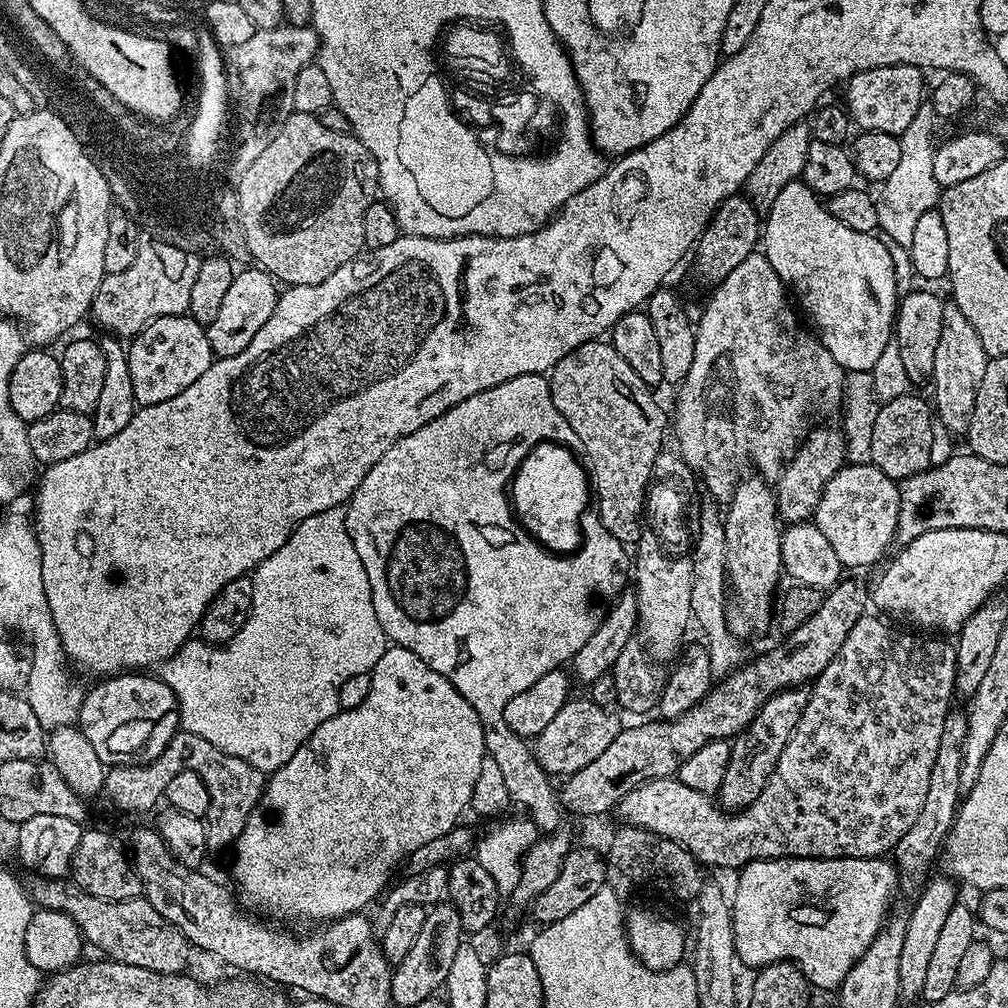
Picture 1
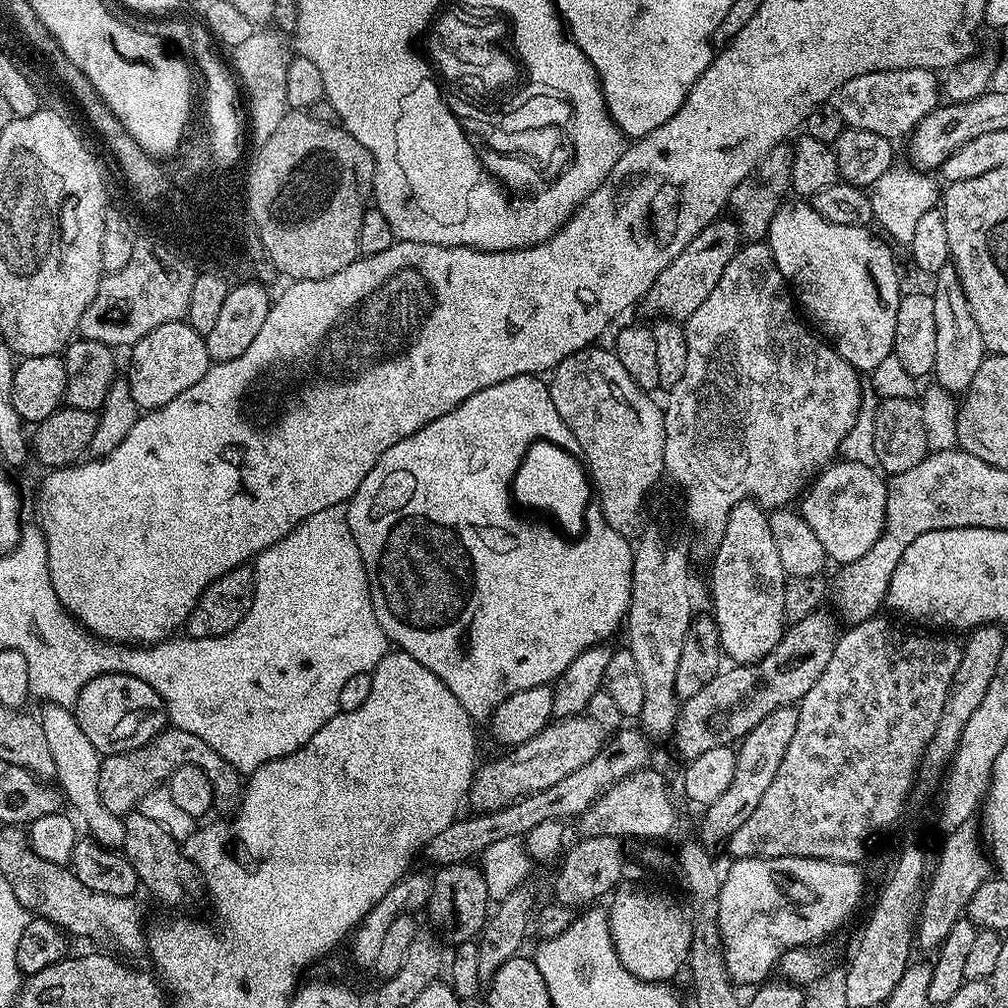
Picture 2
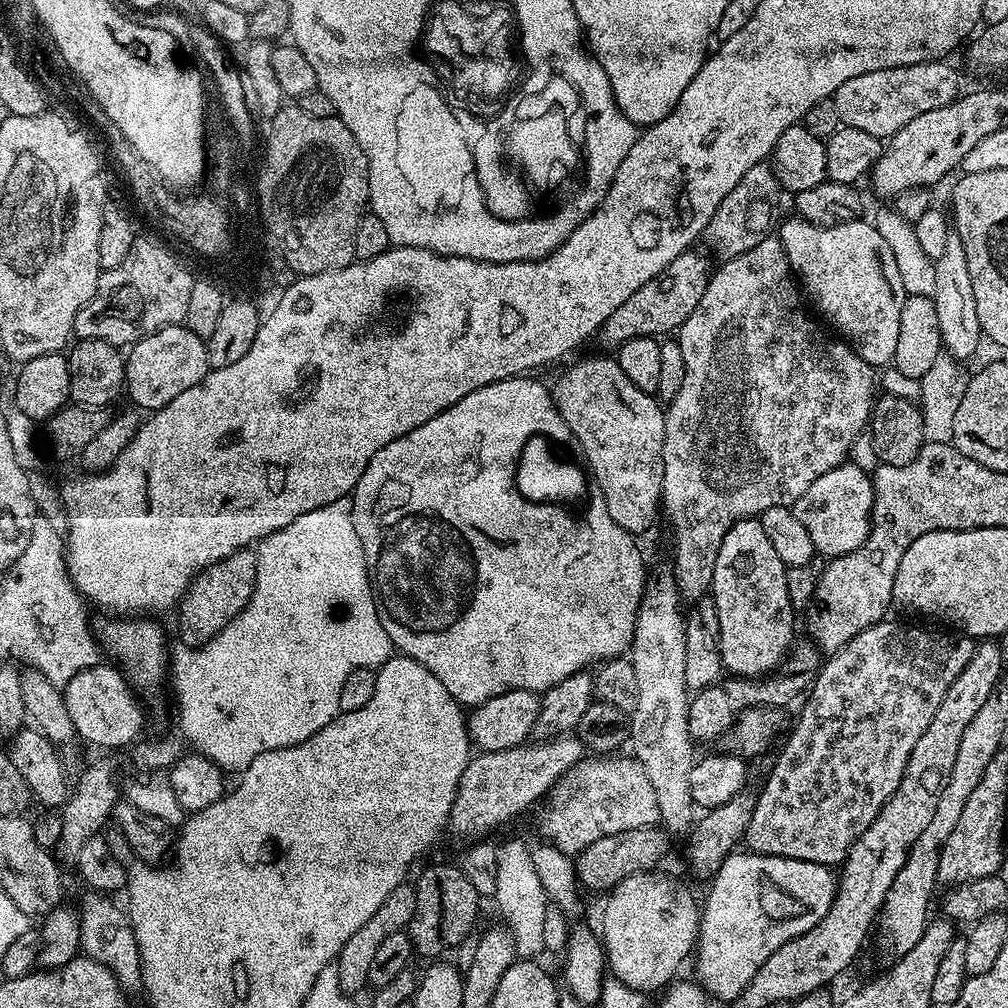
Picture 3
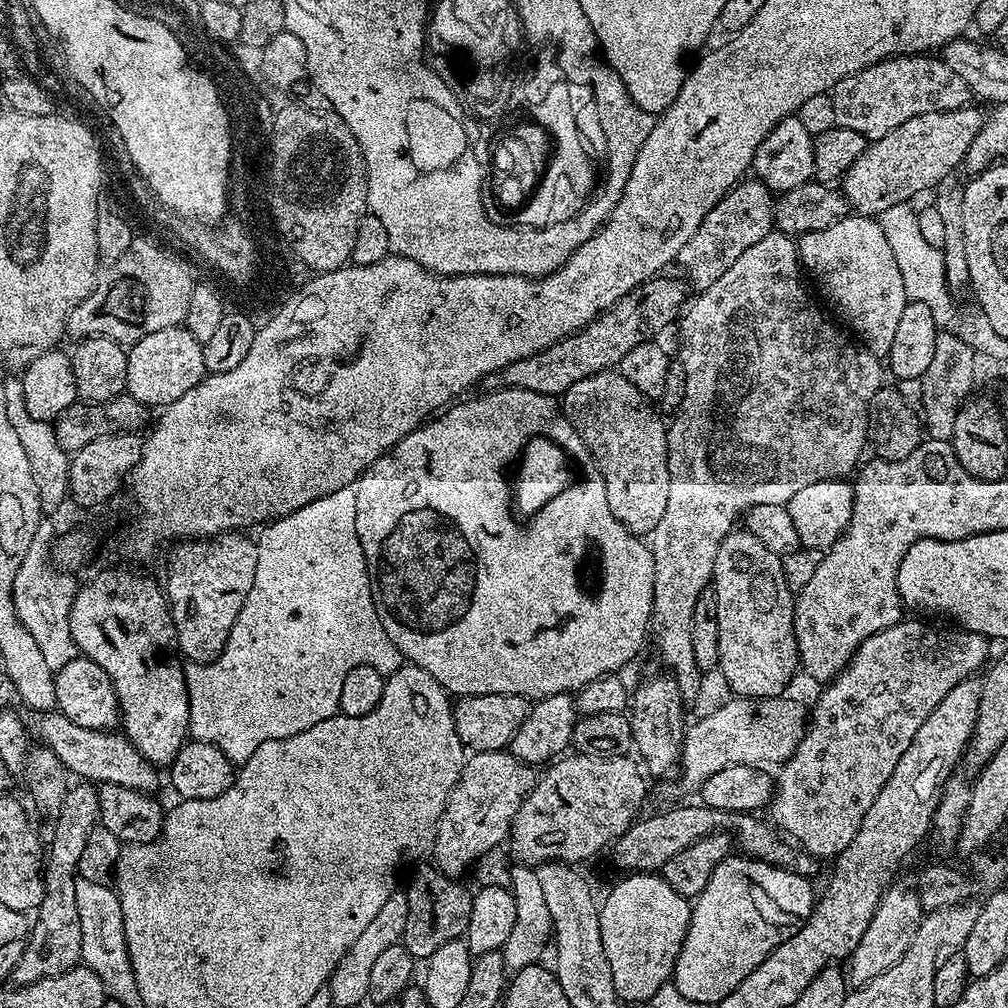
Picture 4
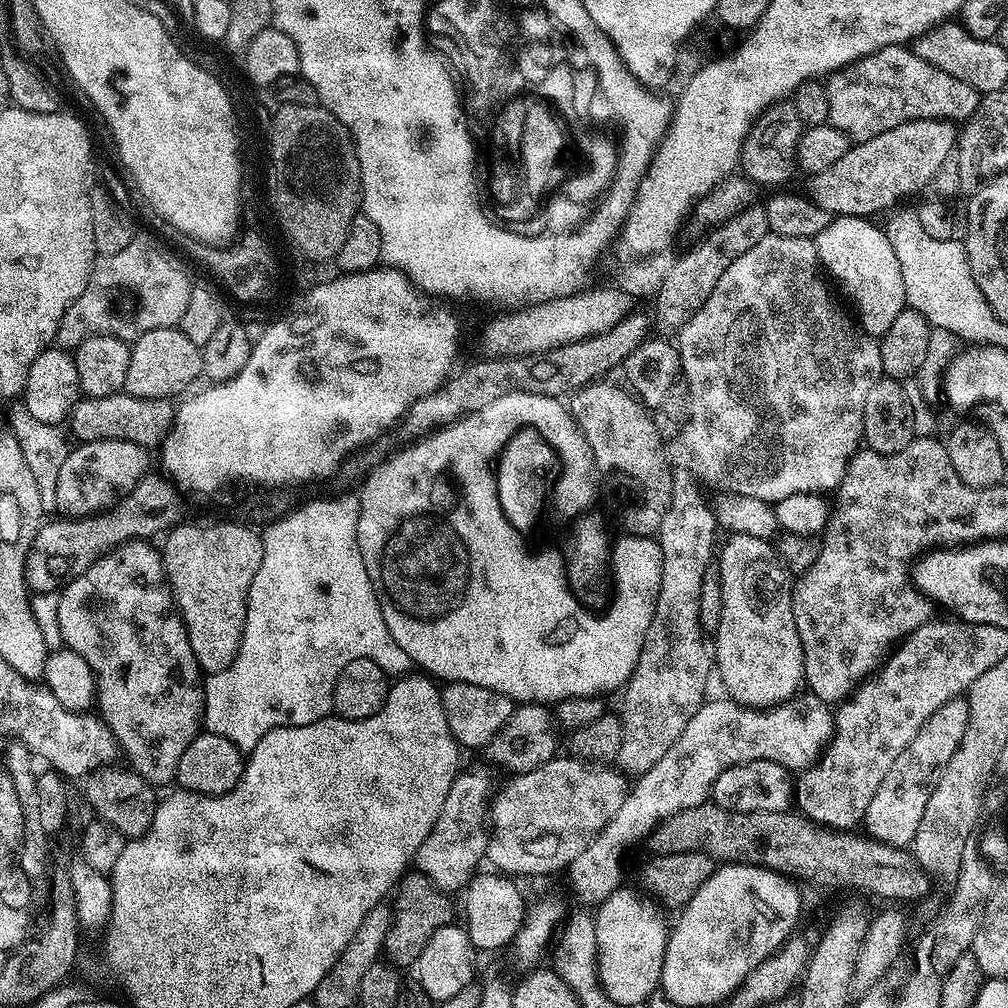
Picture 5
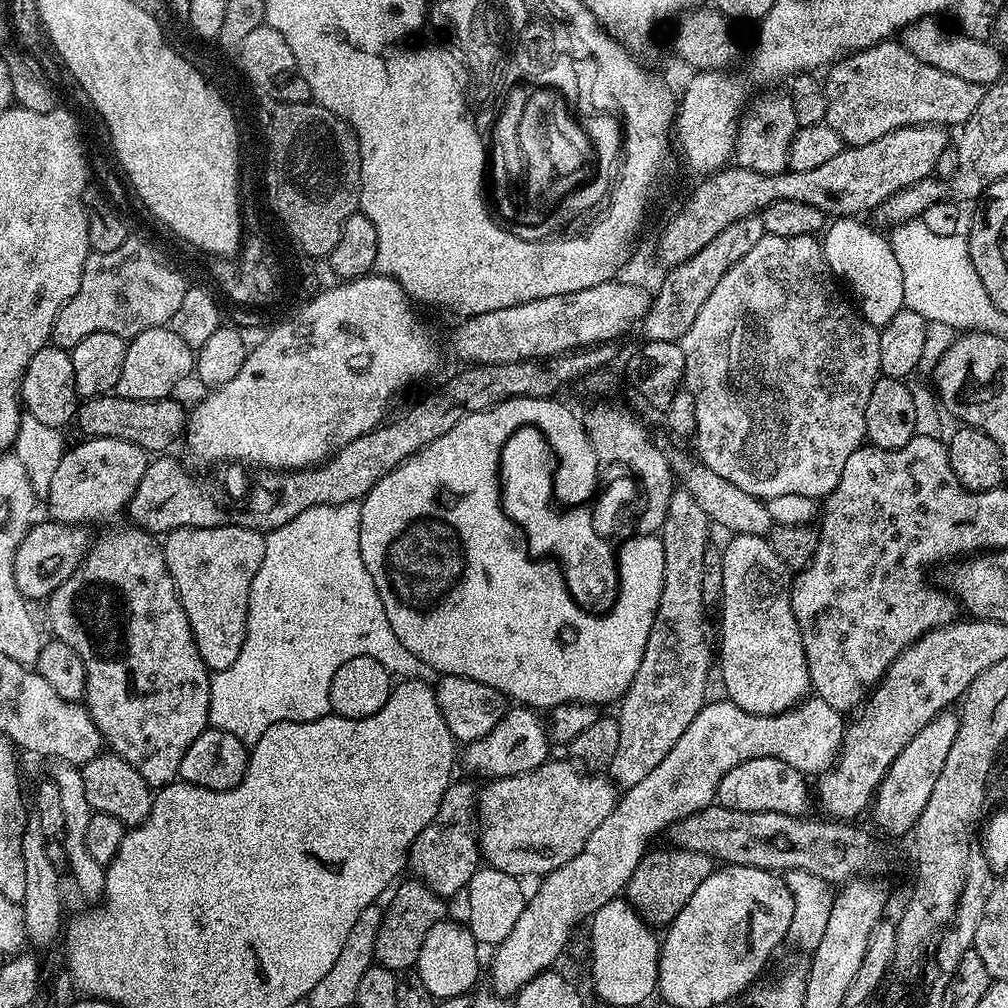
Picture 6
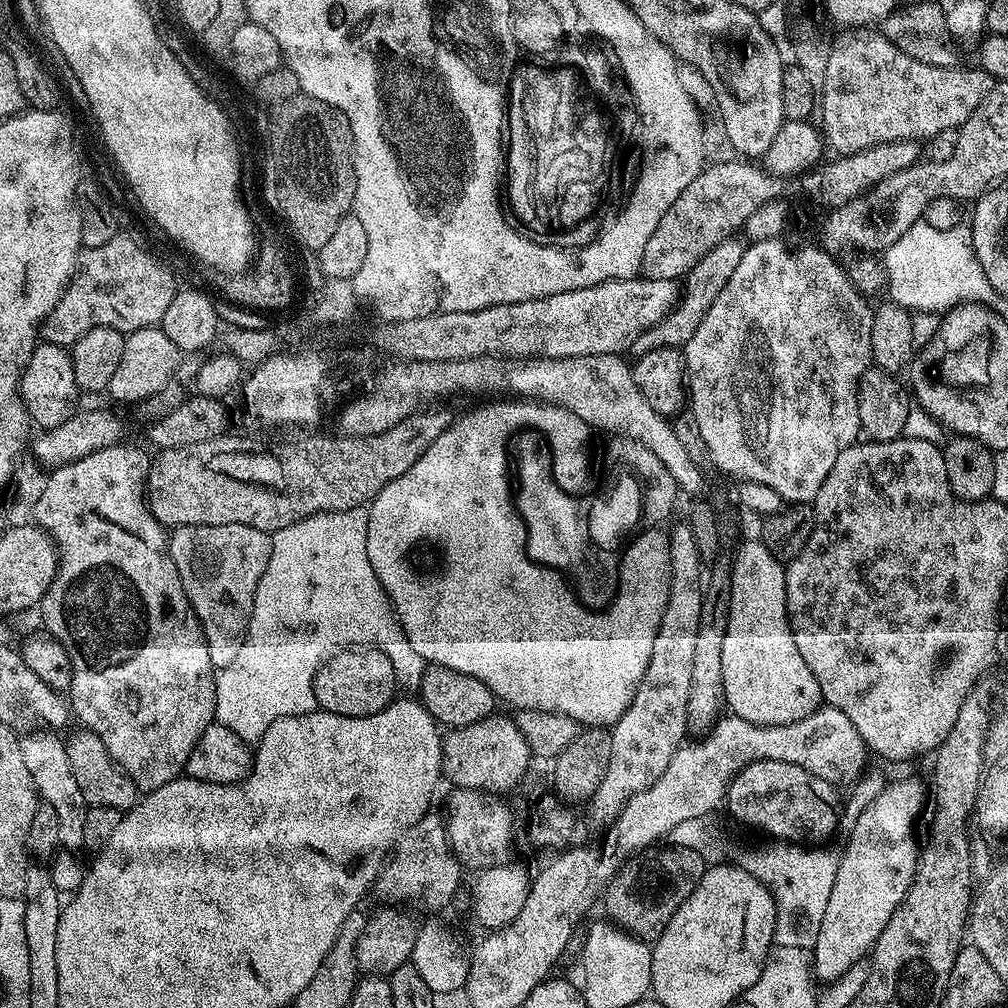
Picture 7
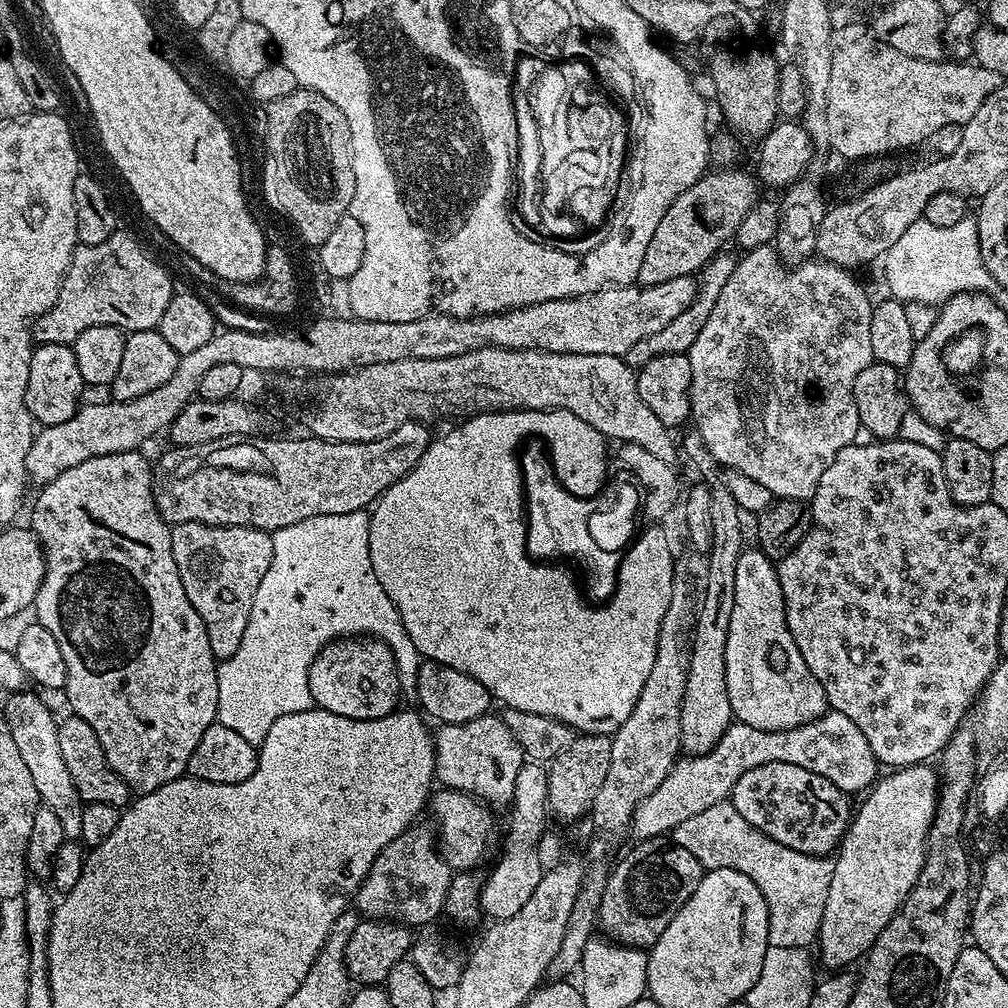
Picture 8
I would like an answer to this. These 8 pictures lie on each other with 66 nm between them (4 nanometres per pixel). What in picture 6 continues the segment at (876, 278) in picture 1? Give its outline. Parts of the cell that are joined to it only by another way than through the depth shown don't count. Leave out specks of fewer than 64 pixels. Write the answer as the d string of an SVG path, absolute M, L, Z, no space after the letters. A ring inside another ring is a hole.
M836 218L829 223L832 225L828 233L826 228L822 236L824 260L833 277L839 278L842 284L844 279L843 287L852 291L851 299L860 315L879 330L904 307L904 291L898 274L876 276L876 234L860 222L856 218Z

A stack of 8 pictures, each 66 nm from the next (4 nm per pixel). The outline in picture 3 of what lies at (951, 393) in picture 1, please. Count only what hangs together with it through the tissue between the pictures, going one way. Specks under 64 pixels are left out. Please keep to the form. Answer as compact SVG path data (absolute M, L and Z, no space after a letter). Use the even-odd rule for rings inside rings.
M954 228L949 229L946 236L945 251L934 262L935 290L933 300L938 312L941 345L958 360L967 360L982 341L983 332L978 321L978 310L974 299L974 286L970 281L970 270L967 269L966 250L961 236Z

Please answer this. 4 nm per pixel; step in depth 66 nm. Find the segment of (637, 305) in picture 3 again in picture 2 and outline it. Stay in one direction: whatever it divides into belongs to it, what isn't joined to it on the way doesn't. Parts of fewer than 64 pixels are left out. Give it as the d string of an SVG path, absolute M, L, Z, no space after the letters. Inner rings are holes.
M717 218L708 224L662 274L654 282L654 286L644 295L642 308L652 315L652 318L667 318L687 322L690 314L710 298L714 286L718 286L718 278L722 278L722 270L730 266L730 258L742 247L740 226L735 219Z

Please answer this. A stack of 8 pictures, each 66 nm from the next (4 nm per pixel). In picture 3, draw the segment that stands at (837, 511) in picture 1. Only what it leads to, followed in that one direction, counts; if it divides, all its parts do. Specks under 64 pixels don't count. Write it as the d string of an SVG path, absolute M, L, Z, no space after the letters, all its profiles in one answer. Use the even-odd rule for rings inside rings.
M851 462L839 464L834 470L827 471L822 477L810 484L810 488L801 498L795 500L791 510L798 522L806 528L811 542L814 544L817 553L823 554L826 558L844 556L852 553L865 541L871 528L871 517L873 508L873 484L871 475L856 467Z

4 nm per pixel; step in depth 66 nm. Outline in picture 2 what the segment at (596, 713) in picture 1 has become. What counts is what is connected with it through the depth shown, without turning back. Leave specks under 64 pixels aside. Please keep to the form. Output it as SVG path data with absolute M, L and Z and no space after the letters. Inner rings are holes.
M587 715L565 716L553 719L551 724L547 724L544 729L530 742L522 742L511 749L509 756L500 756L497 760L492 760L489 764L481 763L477 767L475 776L472 777L472 790L468 793L467 803L473 804L477 813L496 812L499 808L504 808L514 800L520 800L528 796L531 792L541 792L554 782L562 782L562 778L567 778L574 774L574 770L582 770L590 758L594 758L600 753L601 748L606 743L605 729L599 728L594 721L588 719Z

